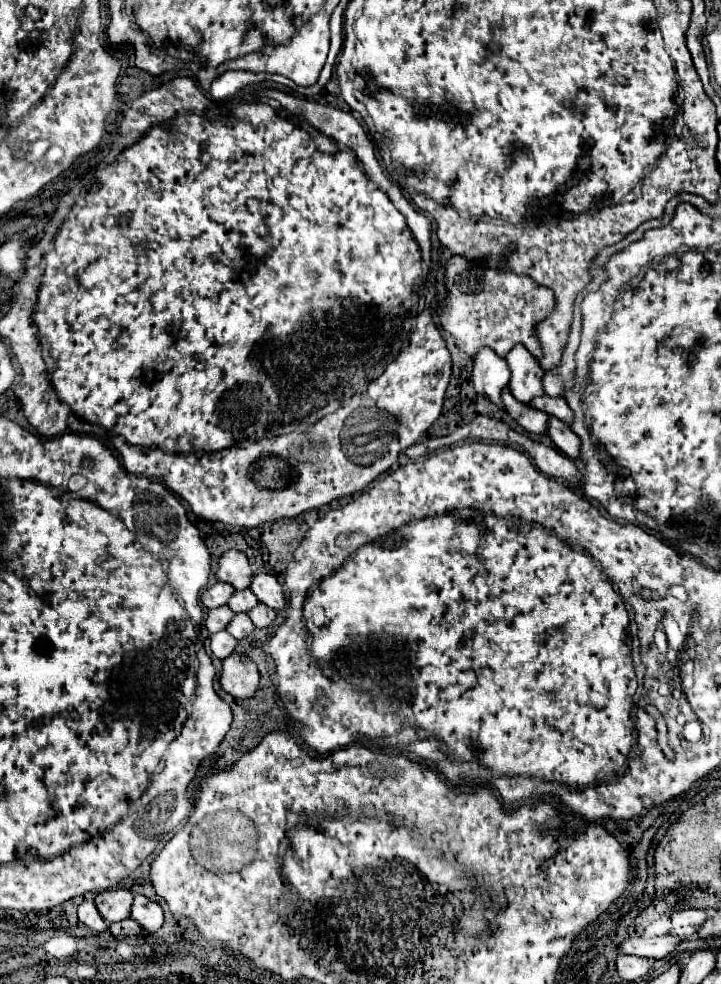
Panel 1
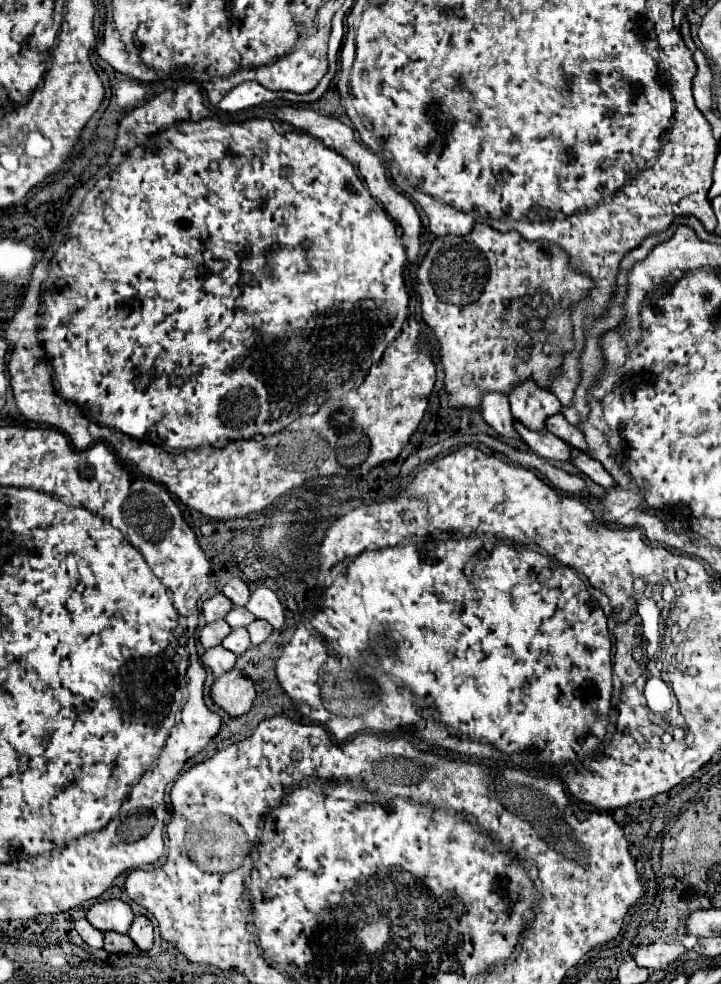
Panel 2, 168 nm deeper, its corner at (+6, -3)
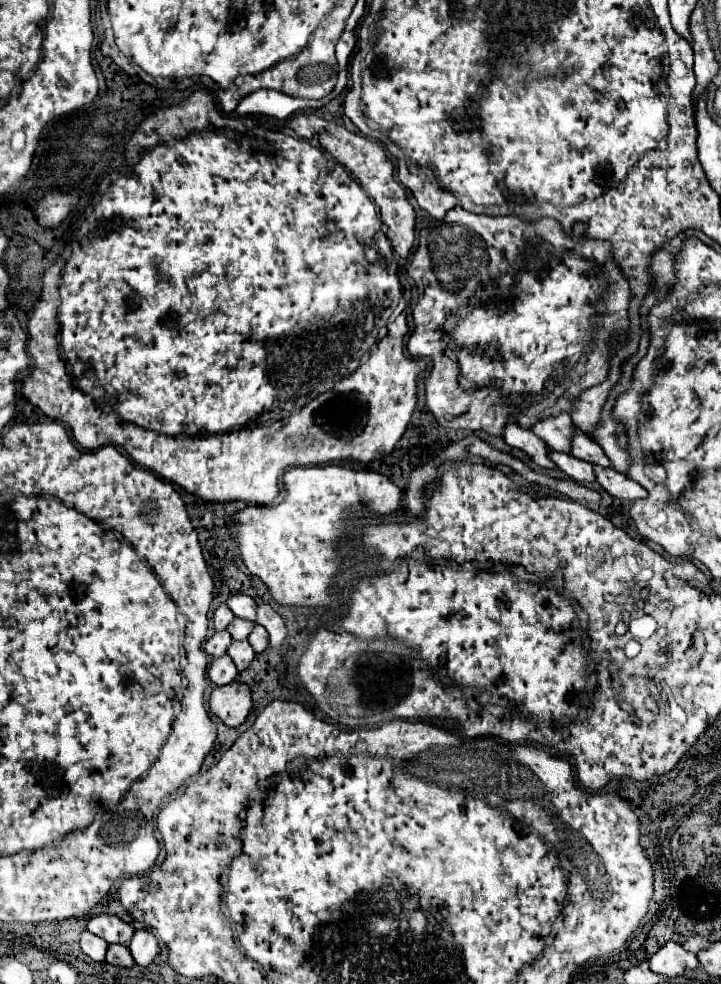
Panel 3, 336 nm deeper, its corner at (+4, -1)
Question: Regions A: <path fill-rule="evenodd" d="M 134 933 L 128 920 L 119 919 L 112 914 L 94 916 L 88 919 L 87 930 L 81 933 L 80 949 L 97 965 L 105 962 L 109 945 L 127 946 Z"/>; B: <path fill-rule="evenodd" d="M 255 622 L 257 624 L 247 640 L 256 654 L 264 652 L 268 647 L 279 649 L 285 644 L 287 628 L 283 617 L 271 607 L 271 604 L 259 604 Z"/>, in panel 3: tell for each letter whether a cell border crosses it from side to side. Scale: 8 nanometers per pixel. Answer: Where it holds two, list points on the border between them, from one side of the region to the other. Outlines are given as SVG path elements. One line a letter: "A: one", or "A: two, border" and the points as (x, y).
A: two, border (86, 930), (100, 936), (109, 944)
B: two, border (256, 624), (259, 624), (267, 633), (269, 646)

